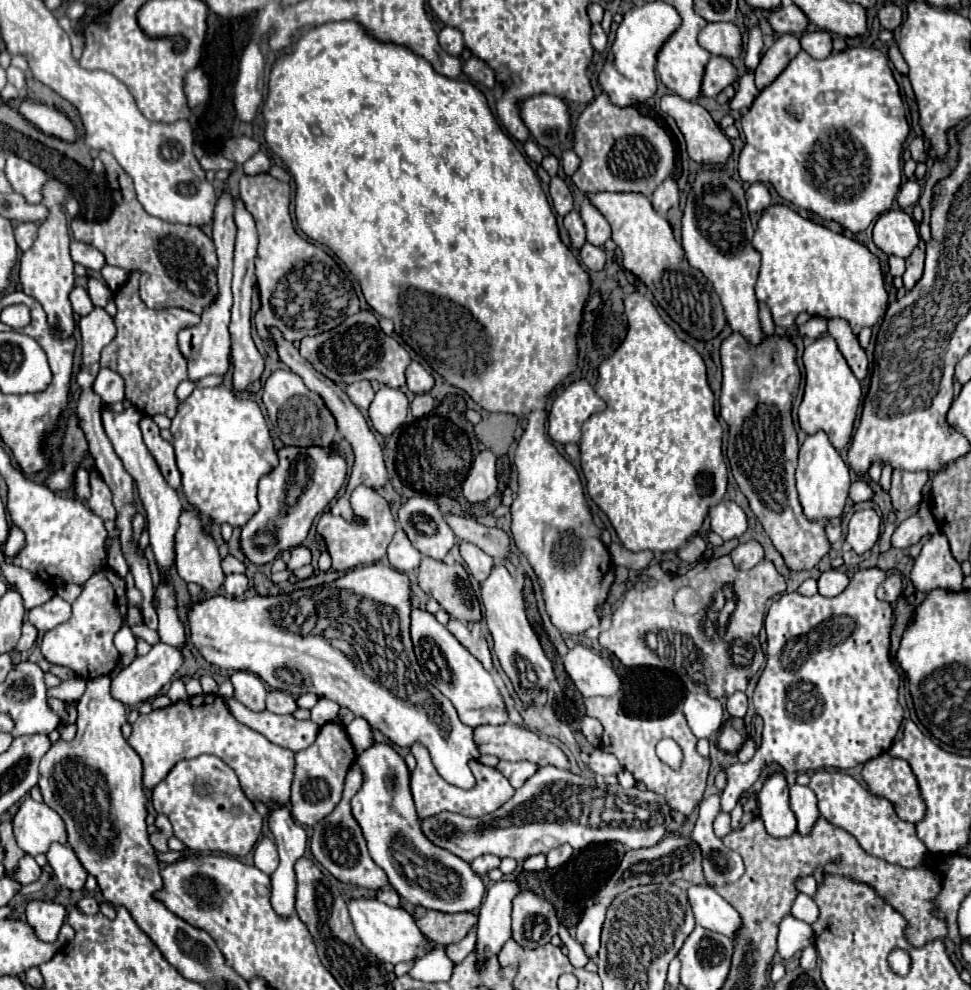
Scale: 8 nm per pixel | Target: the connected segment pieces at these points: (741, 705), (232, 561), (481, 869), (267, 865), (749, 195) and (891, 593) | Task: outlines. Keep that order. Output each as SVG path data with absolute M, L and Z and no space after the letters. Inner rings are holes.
M736 692L728 698L726 702L726 710L730 712L730 716L736 716L736 718L744 718L746 716L746 710L748 710L748 698L744 692Z
M228 556L228 558L222 560L222 570L224 570L224 574L244 572L244 564L242 564L237 558L234 558L234 556Z
M486 854L486 856L476 858L470 866L472 866L472 870L474 870L478 876L484 876L484 874L488 874L492 868L498 868L498 866L500 866L500 858Z
M262 838L256 848L254 848L254 864L256 868L260 868L266 874L272 874L278 866L278 848L274 844L274 840L270 838Z
M752 184L746 190L746 202L748 202L748 210L750 212L762 212L764 208L770 206L770 192L764 184Z
M892 572L878 588L878 598L894 604L902 594L902 578L898 572Z

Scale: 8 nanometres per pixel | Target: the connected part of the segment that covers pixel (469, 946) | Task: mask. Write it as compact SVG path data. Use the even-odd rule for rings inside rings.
M477 926L472 928L464 940L459 943L450 944L446 947L446 954L454 964L461 963L465 957L474 949L476 942Z

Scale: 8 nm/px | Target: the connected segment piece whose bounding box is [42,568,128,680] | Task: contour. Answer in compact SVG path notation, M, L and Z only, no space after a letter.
M102 568L82 586L82 594L72 604L72 618L44 634L42 654L52 664L70 666L78 676L86 680L110 674L120 660L120 654L114 648L112 638L118 632L118 628L124 624L126 610L128 606L126 606L124 580L118 578L112 570Z

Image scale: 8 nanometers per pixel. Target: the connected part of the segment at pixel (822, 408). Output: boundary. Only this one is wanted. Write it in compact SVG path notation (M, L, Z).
M828 334L820 336L810 346L804 348L802 362L804 362L804 372L806 372L806 386L804 386L802 404L798 408L800 428L808 436L812 436L818 430L826 432L832 446L838 452L842 452L852 438L854 420L856 420L856 412L858 412L860 396L862 396L860 382L850 372L850 368L848 368L844 356L840 354L836 342Z

